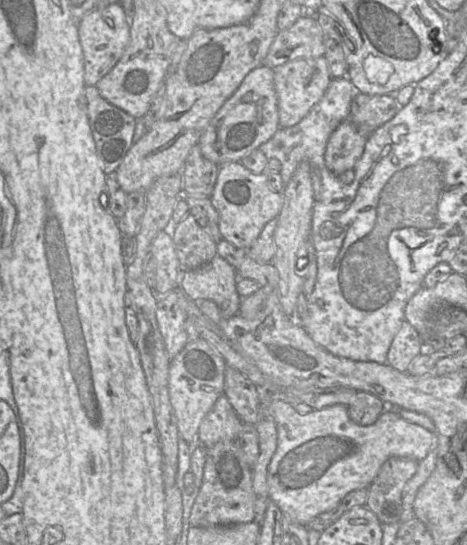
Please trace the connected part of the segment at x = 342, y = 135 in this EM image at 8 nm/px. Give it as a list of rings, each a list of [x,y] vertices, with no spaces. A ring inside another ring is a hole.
[[[350,119],[342,121],[330,135],[324,154],[325,165],[336,175],[355,168],[369,135],[359,131]]]

